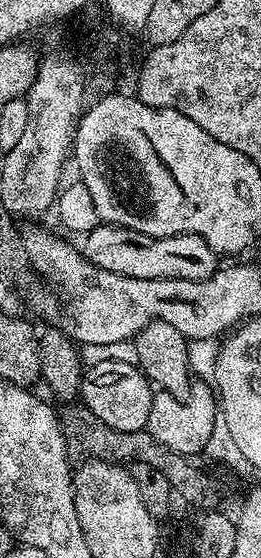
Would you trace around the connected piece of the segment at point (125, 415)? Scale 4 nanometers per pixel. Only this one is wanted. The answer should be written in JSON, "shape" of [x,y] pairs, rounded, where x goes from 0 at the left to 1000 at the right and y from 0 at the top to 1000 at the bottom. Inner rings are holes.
{"shape":[[[406,647],[349,654],[326,665],[307,686],[303,715],[318,729],[360,742],[421,771],[479,774],[483,771],[556,772],[567,765],[567,744],[590,708],[586,690],[525,654],[487,649]]]}

